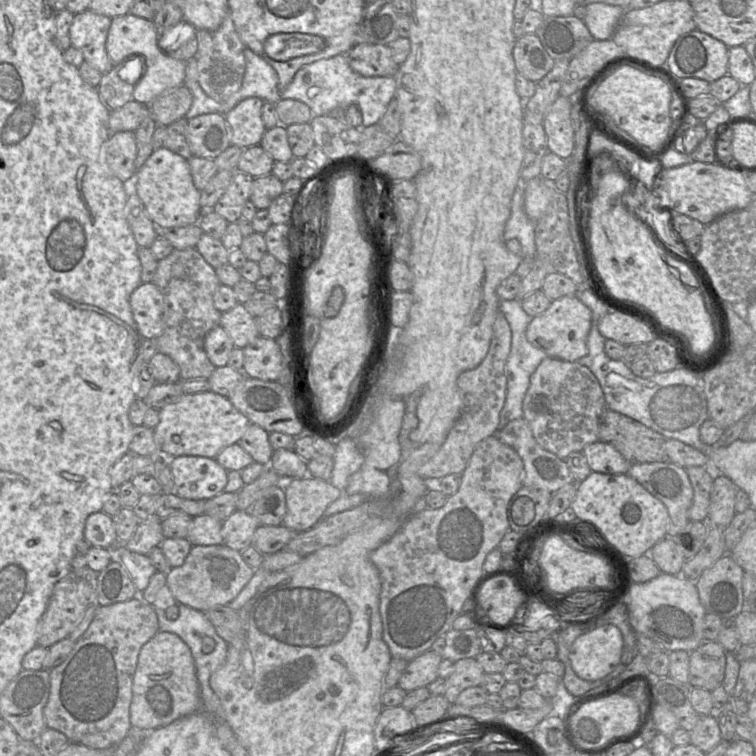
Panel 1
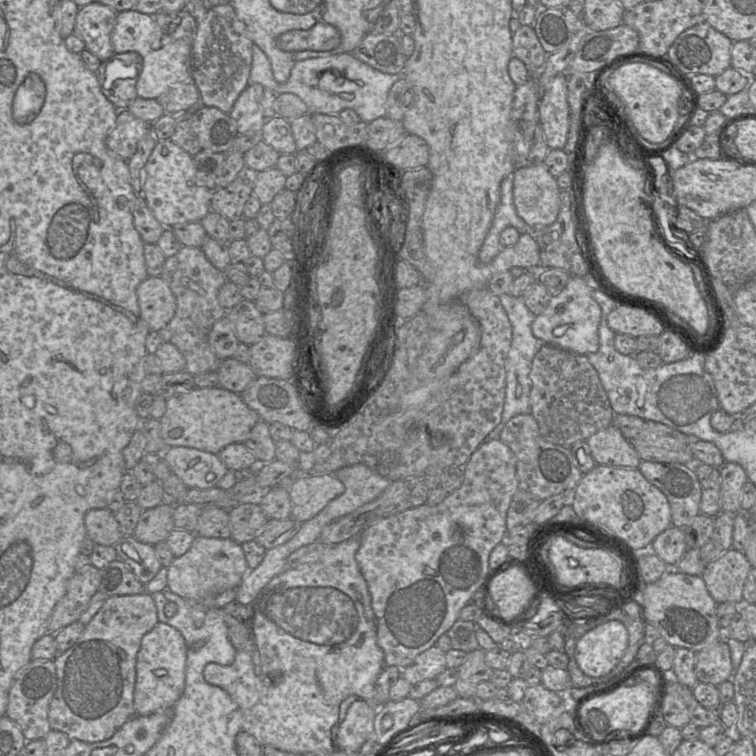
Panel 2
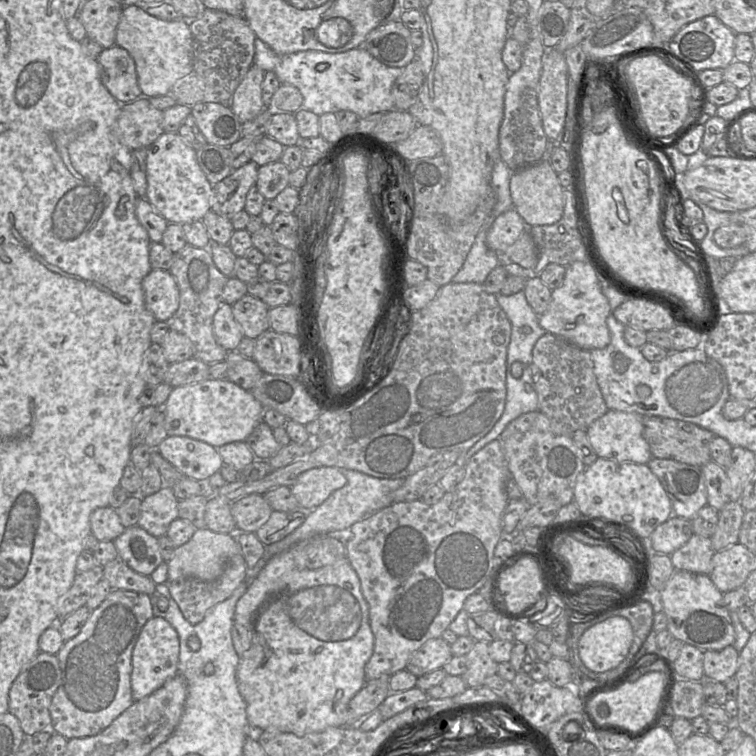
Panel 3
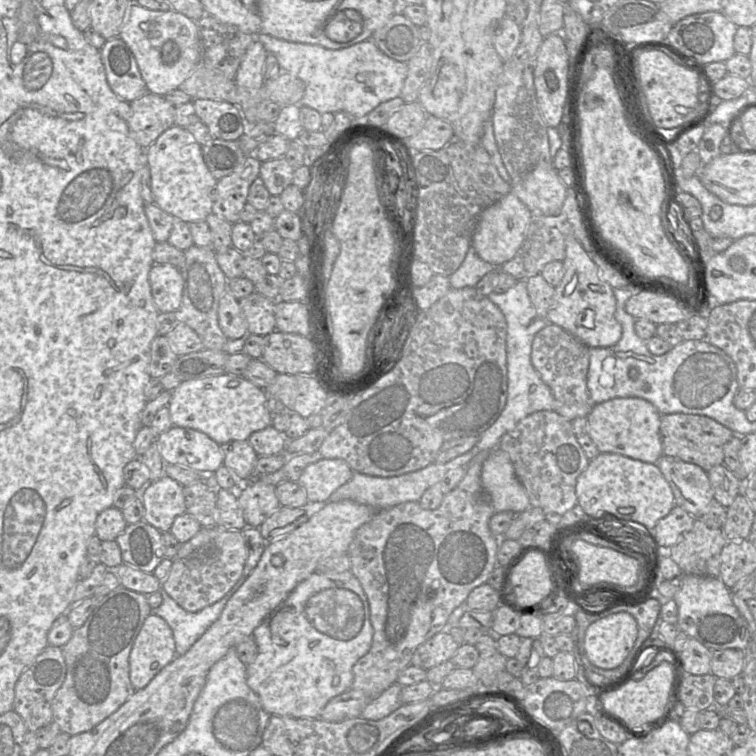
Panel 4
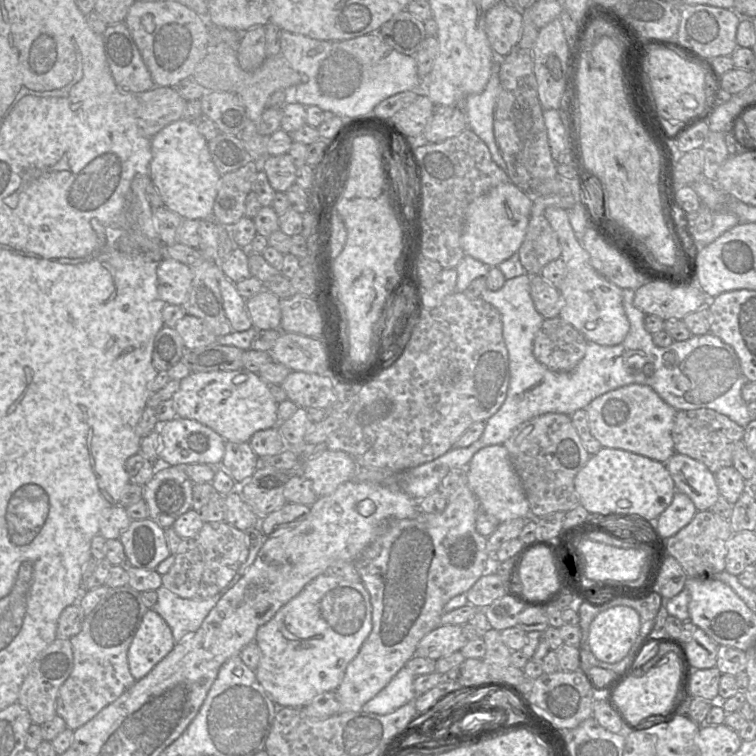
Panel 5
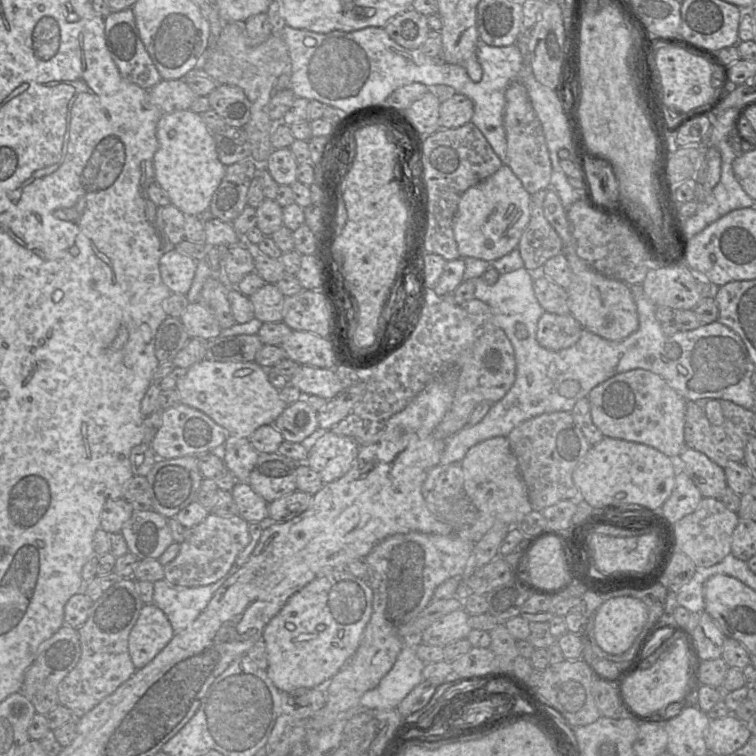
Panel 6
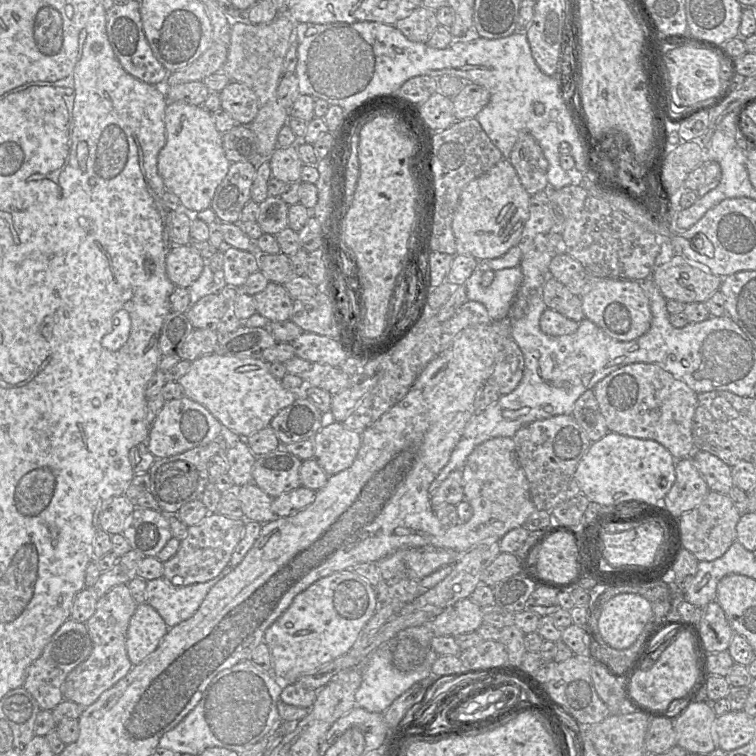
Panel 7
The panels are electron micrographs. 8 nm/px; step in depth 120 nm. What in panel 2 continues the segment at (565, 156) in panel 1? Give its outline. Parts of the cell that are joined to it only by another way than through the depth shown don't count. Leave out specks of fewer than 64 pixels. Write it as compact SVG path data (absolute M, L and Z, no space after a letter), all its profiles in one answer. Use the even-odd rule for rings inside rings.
M567 74L555 76L540 93L539 123L550 149L563 150L570 127L570 108L567 101Z

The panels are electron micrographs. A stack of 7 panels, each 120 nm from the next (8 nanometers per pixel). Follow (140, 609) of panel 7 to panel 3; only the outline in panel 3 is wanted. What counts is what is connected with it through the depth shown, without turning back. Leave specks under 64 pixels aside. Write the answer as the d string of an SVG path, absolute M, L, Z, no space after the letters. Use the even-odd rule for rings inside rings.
M152 617L143 626L132 652L131 689L134 701L139 701L159 689L178 674L179 638L165 619Z

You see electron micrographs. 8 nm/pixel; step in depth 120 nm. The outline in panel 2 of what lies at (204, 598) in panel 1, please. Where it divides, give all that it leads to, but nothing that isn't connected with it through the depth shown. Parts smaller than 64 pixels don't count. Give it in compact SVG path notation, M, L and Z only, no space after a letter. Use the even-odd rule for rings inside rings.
M195 535L188 551L180 557L174 557L167 567L167 589L191 603L197 603L226 590L237 589L249 570L241 544L231 538Z

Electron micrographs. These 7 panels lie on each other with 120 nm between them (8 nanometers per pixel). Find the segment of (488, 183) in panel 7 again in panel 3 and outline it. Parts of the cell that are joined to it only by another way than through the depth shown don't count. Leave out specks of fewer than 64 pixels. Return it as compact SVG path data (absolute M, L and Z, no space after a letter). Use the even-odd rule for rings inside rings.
M511 208L494 219L486 235L486 245L499 256L504 256L527 228L521 216Z

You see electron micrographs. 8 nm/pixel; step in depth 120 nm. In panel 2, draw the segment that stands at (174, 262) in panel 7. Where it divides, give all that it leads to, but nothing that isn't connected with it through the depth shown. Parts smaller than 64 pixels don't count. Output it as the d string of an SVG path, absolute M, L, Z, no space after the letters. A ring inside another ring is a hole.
M148 276L136 289L140 315L150 331L159 331L173 318L176 298L161 276Z

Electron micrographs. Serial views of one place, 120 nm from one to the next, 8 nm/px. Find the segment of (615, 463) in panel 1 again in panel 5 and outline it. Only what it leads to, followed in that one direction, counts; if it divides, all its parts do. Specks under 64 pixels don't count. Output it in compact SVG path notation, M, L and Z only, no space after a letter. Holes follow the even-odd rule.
M633 383L595 398L586 408L591 434L602 447L622 449L666 463L676 452L672 429L677 410L650 386Z

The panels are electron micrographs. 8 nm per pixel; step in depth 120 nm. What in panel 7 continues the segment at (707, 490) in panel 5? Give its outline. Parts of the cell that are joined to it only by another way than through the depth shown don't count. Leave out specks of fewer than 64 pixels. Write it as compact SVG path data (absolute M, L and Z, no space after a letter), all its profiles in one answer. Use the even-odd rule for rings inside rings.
M701 450L691 456L709 491L728 494L733 487L731 467L718 457Z

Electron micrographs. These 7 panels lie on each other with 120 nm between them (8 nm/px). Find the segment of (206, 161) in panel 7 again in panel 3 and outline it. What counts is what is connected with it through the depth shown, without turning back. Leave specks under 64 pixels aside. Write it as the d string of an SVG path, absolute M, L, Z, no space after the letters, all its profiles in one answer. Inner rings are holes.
M166 132L147 148L147 190L144 198L168 223L183 225L201 221L211 210L213 185L200 168L196 151L178 133Z

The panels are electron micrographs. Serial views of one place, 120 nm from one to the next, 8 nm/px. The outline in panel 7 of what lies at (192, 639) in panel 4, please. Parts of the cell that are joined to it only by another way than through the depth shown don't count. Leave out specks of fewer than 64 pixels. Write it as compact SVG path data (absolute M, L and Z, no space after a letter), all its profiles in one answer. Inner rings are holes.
M218 576L189 586L175 586L170 580L160 577L147 581L146 602L155 608L169 628L189 619L198 610L209 590L219 581Z

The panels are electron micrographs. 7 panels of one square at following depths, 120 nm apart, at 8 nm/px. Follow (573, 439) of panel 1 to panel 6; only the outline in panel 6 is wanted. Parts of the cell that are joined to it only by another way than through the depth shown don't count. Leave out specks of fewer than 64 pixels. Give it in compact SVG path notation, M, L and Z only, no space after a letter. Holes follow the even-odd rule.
M544 312L537 323L536 339L543 348L559 351L574 345L582 330L581 324L571 314Z

